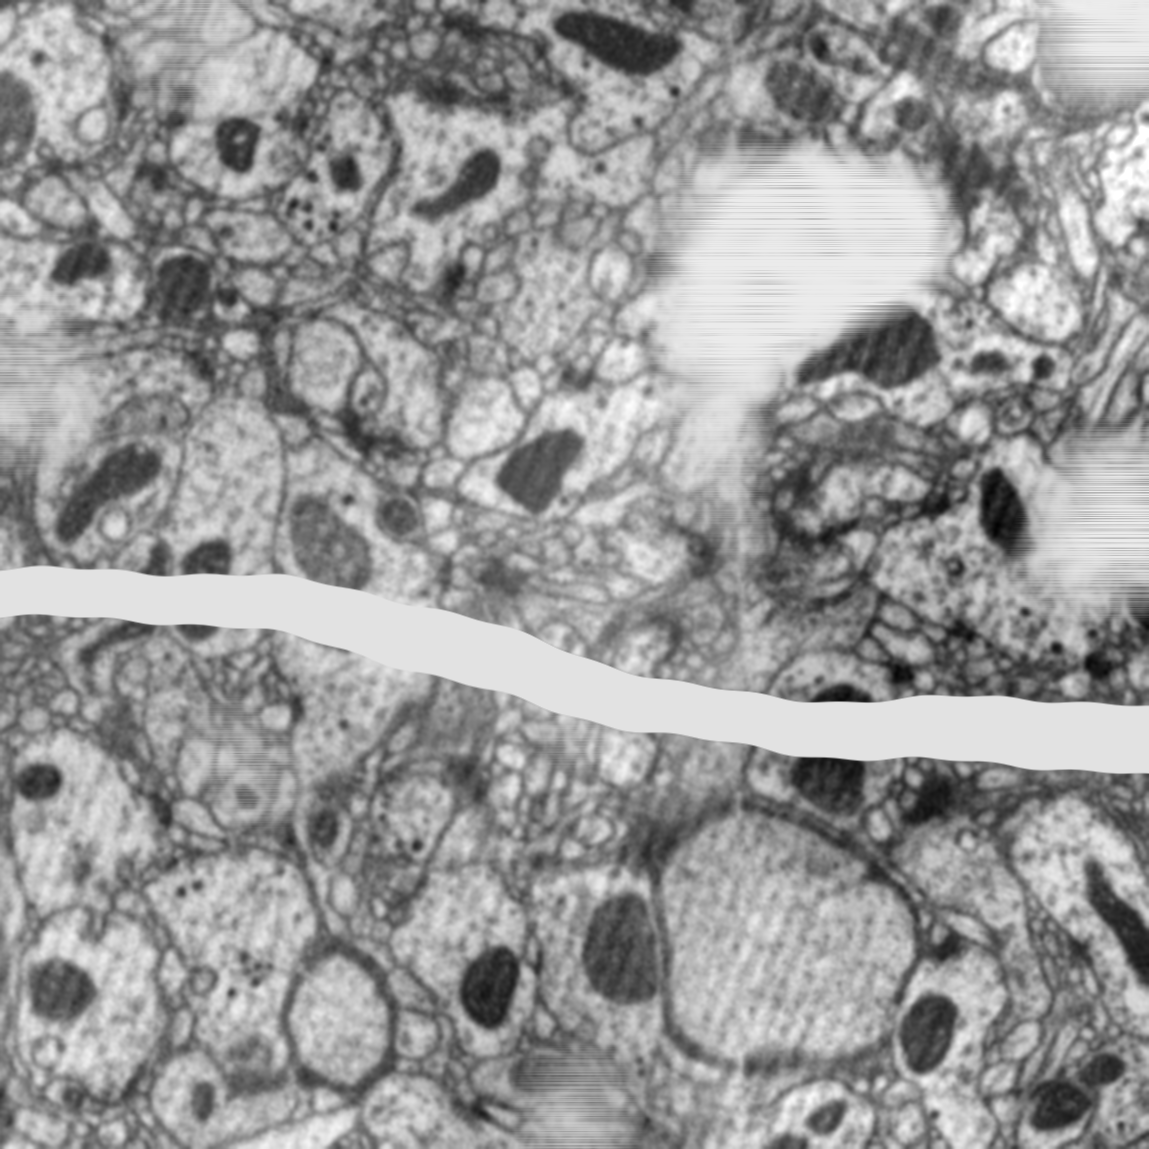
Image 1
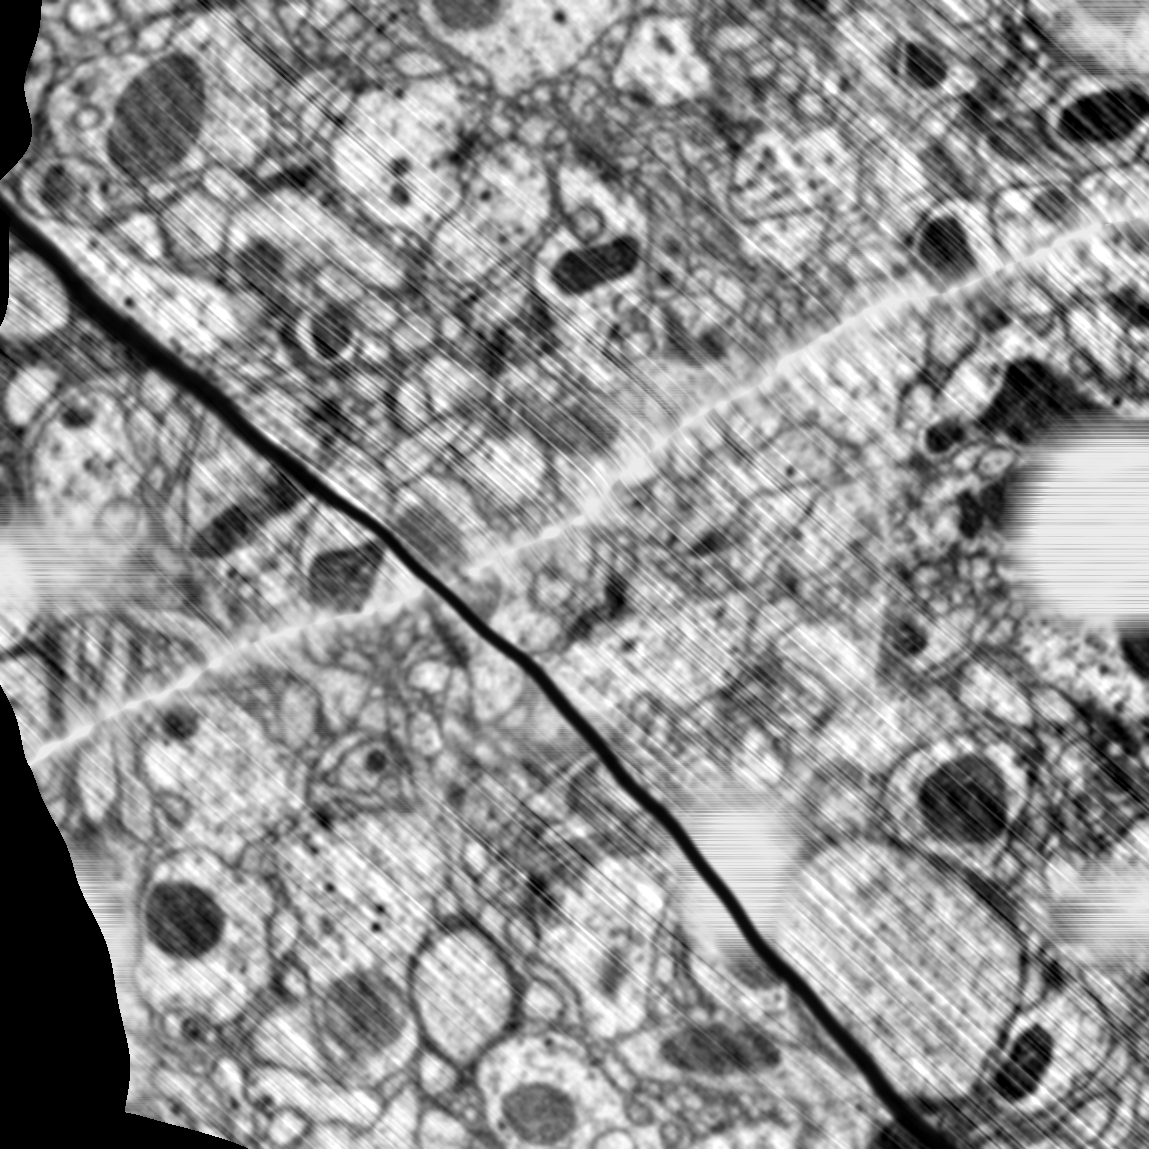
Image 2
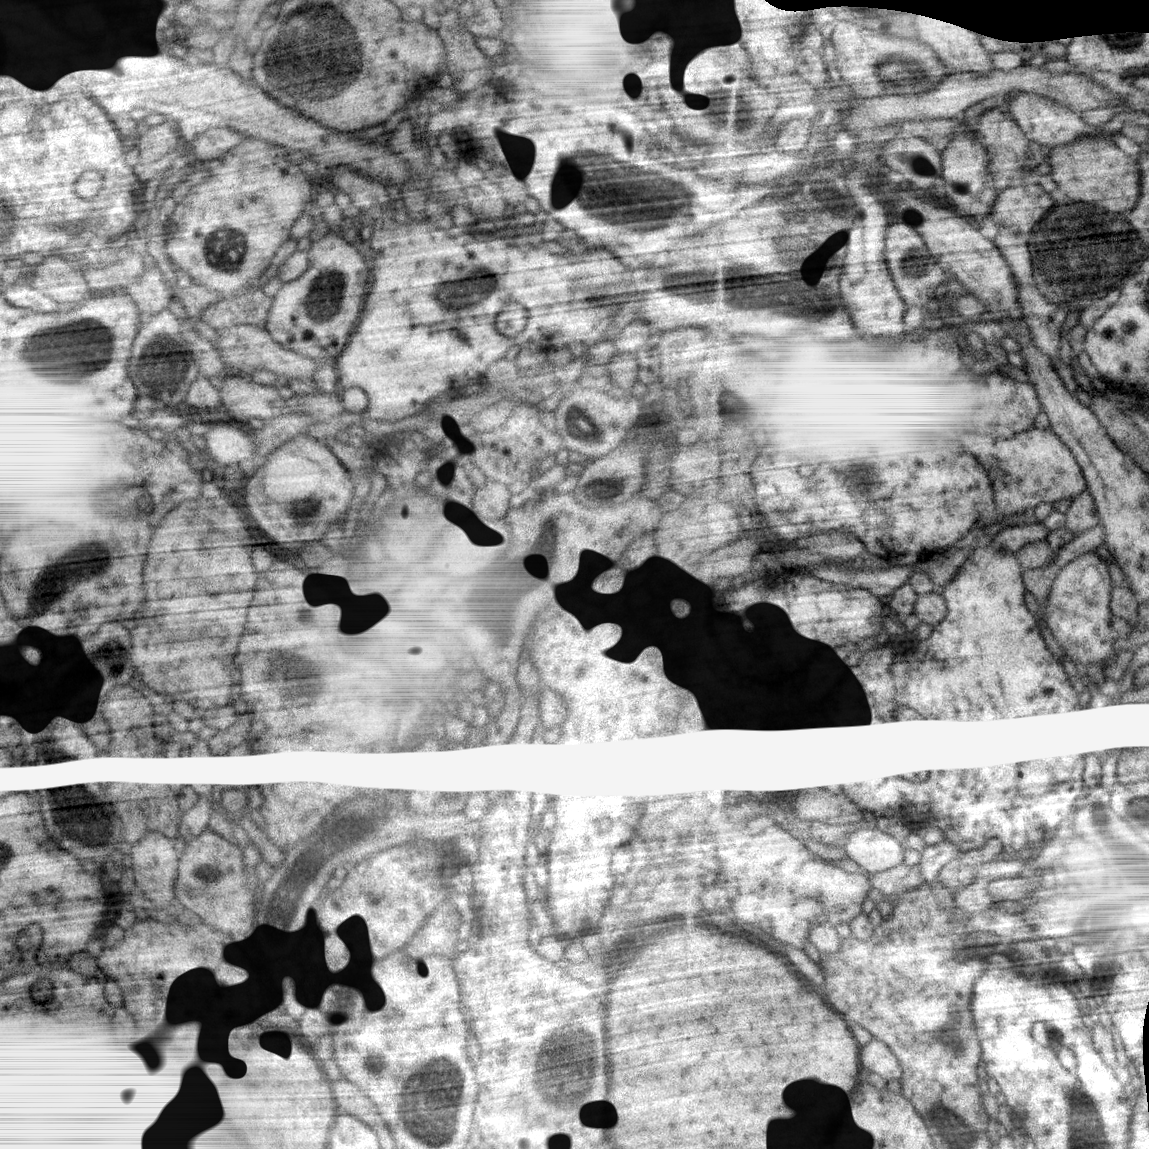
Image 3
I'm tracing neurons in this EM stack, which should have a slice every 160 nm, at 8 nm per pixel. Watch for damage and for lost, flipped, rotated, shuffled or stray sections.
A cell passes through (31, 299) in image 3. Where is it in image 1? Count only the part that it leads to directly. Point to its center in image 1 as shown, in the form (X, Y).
(10, 215)

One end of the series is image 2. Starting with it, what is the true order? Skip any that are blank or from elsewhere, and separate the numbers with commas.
2, 1, 3

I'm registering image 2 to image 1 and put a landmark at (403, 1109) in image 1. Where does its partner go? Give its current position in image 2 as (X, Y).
(519, 1076)

